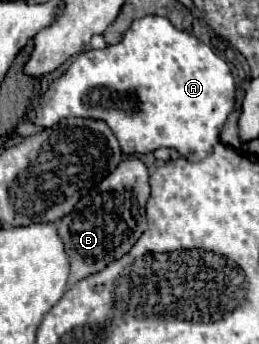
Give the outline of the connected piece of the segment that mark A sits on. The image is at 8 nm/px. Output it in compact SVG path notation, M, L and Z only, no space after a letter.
M143 16L139 20L135 20L129 30L125 32L123 40L119 44L113 44L113 46L107 46L103 50L89 50L89 52L83 52L79 54L73 64L67 68L67 72L63 76L59 76L49 88L47 92L43 94L39 106L27 114L27 120L35 126L41 126L41 128L49 128L53 124L57 124L61 118L73 118L73 116L79 116L79 118L95 118L95 120L105 120L109 124L109 128L115 132L121 148L125 154L133 156L133 154L147 154L147 152L155 152L157 148L175 148L183 158L191 160L191 162L197 162L197 160L203 160L211 154L211 148L215 142L219 142L219 132L227 120L227 116L233 112L235 108L235 80L233 80L233 74L231 74L231 68L227 66L225 60L221 60L207 44L203 44L199 38L195 38L193 34L185 32L185 30L177 30L167 18L163 16Z

